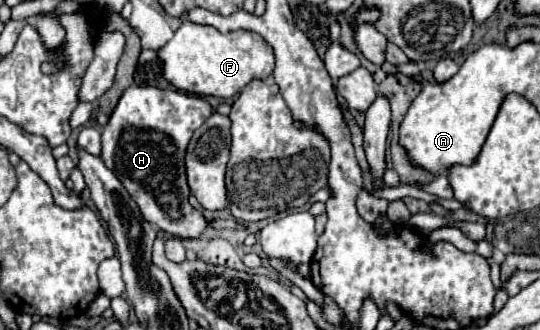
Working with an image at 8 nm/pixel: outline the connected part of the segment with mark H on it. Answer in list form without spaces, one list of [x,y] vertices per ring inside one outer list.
[[[128,87],[114,113],[110,115],[108,125],[102,129],[102,161],[106,167],[120,179],[120,183],[126,187],[130,197],[140,207],[146,221],[156,225],[166,235],[172,235],[176,239],[198,239],[202,231],[208,227],[208,221],[202,211],[194,209],[188,203],[190,189],[186,185],[186,173],[184,173],[184,155],[188,141],[192,133],[212,115],[210,103],[200,99],[198,95],[190,95],[176,89],[158,89],[158,87]]]

